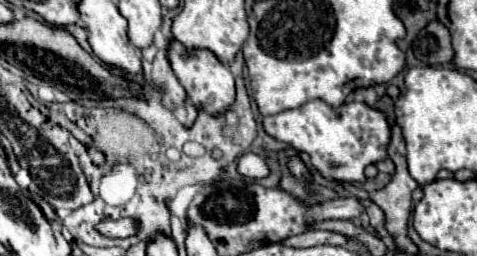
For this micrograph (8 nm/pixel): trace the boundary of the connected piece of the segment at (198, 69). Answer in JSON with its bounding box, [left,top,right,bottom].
[169,42,235,116]

